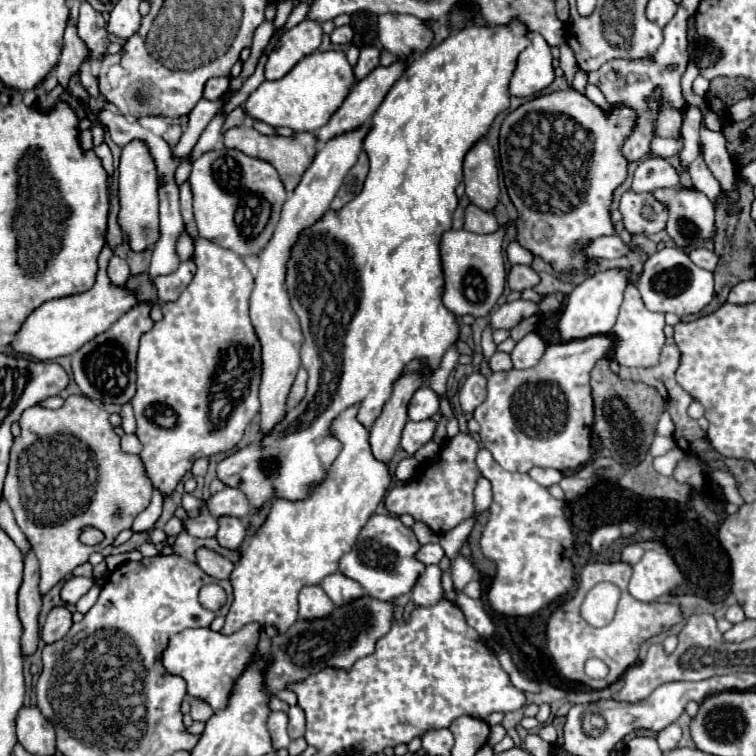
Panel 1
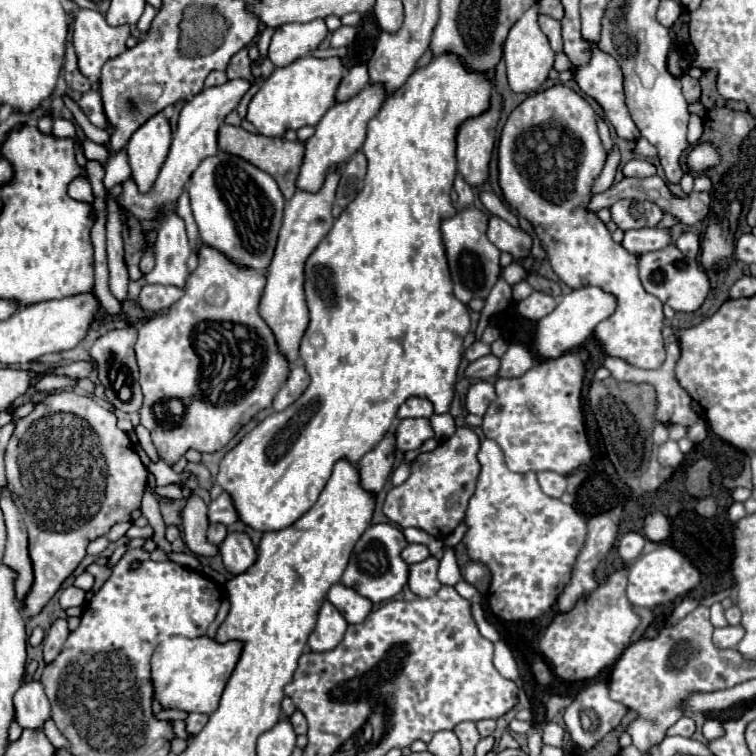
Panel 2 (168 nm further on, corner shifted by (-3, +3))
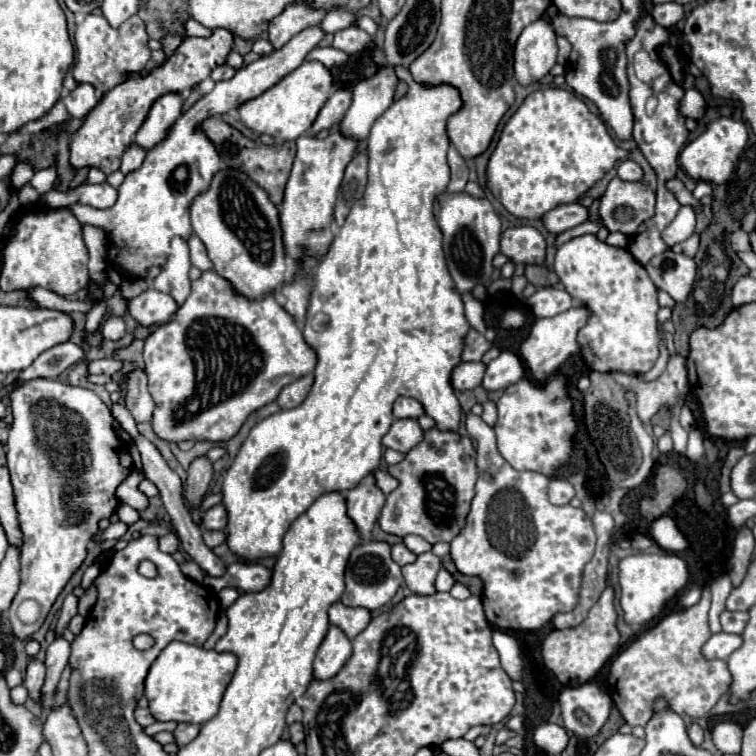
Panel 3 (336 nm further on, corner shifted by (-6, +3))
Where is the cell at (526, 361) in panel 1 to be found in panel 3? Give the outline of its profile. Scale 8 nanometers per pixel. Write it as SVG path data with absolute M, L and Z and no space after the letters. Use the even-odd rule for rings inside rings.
M502 351L494 361L486 365L482 387L486 391L504 391L506 387L518 383L524 377L524 365L518 355Z

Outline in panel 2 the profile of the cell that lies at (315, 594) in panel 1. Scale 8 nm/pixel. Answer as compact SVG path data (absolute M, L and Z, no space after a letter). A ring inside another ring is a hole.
M323 601L319 615L317 615L317 625L313 633L309 635L311 651L323 653L323 651L337 647L345 635L345 629L347 629L347 621L343 619L343 615L339 615L339 611L331 607L331 603Z

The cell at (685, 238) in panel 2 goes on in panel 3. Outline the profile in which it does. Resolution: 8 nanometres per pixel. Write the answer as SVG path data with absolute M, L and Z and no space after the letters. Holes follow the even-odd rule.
M694 233L690 239L686 239L686 241L678 243L678 245L674 245L672 249L674 249L674 251L678 251L678 253L684 253L684 255L694 257L694 255L696 255L696 251L698 251L698 235Z

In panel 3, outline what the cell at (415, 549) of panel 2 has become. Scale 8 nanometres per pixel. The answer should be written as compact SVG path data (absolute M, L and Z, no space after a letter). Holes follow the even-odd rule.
M396 543L396 545L392 547L392 559L402 567L402 565L408 565L408 563L414 563L416 555L414 555L412 551L408 551L404 543Z

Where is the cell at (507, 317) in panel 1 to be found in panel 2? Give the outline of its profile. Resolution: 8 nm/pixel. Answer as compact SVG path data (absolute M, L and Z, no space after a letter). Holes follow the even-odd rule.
M531 293L527 299L517 303L517 315L527 317L531 321L539 321L547 313L551 313L557 305L557 299L545 293Z

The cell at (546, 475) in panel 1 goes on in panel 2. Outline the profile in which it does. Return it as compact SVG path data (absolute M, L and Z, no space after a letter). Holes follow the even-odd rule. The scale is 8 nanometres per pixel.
M539 471L537 473L539 485L541 489L549 495L549 497L561 497L565 493L565 477L553 471Z

